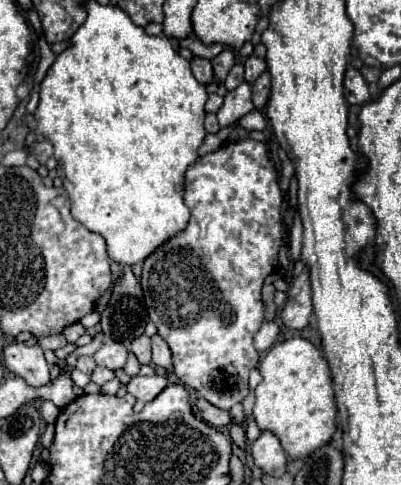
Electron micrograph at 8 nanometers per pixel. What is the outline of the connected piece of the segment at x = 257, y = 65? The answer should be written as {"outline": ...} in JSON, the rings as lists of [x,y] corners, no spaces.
{"outline":[[[251,55],[251,57],[247,57],[247,61],[245,61],[245,81],[249,81],[249,83],[253,83],[263,71],[267,69],[267,65],[265,65],[265,59],[261,59],[261,57],[255,57],[255,55]]]}

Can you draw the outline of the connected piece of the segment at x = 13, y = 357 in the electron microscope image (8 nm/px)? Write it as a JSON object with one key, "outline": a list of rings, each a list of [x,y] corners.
{"outline":[[[15,341],[3,349],[3,357],[5,367],[17,377],[25,379],[31,387],[41,387],[51,381],[49,365],[39,345],[27,345]]]}

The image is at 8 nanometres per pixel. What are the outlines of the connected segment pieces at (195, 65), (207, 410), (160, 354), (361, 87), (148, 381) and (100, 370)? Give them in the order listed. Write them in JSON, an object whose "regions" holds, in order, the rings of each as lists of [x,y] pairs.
{"regions":[[[[193,57],[191,59],[191,69],[193,69],[193,75],[199,83],[203,85],[209,85],[209,83],[215,83],[215,75],[211,71],[211,61],[209,59],[199,59],[199,57]]],[[[197,399],[197,411],[199,411],[201,419],[205,423],[209,423],[211,427],[225,427],[225,425],[231,425],[233,423],[229,411],[223,411],[223,409],[211,405],[205,399]]],[[[153,335],[151,341],[153,341],[153,365],[171,371],[171,349],[169,349],[169,345],[159,335]]],[[[349,67],[345,73],[345,99],[349,105],[365,105],[371,99],[367,81],[353,67]]],[[[137,375],[131,377],[131,381],[125,387],[139,403],[149,403],[167,387],[167,379],[161,375],[153,375],[153,377]]],[[[95,367],[93,373],[91,373],[91,381],[97,383],[97,385],[105,385],[105,383],[111,381],[113,377],[115,377],[115,373],[109,371],[109,369],[105,369],[105,367]]]]}

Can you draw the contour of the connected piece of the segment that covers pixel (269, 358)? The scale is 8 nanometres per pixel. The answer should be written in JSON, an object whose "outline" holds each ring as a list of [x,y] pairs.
{"outline":[[[293,337],[273,345],[259,363],[263,381],[257,385],[257,401],[253,417],[261,431],[273,431],[293,459],[311,455],[315,449],[327,445],[335,433],[335,395],[329,363],[323,351],[309,339]]]}

